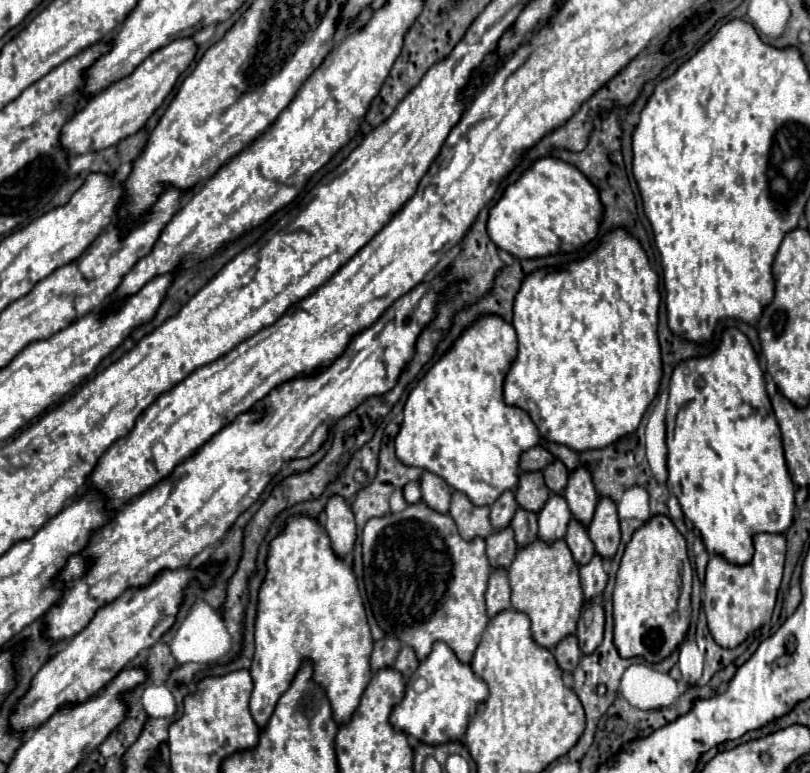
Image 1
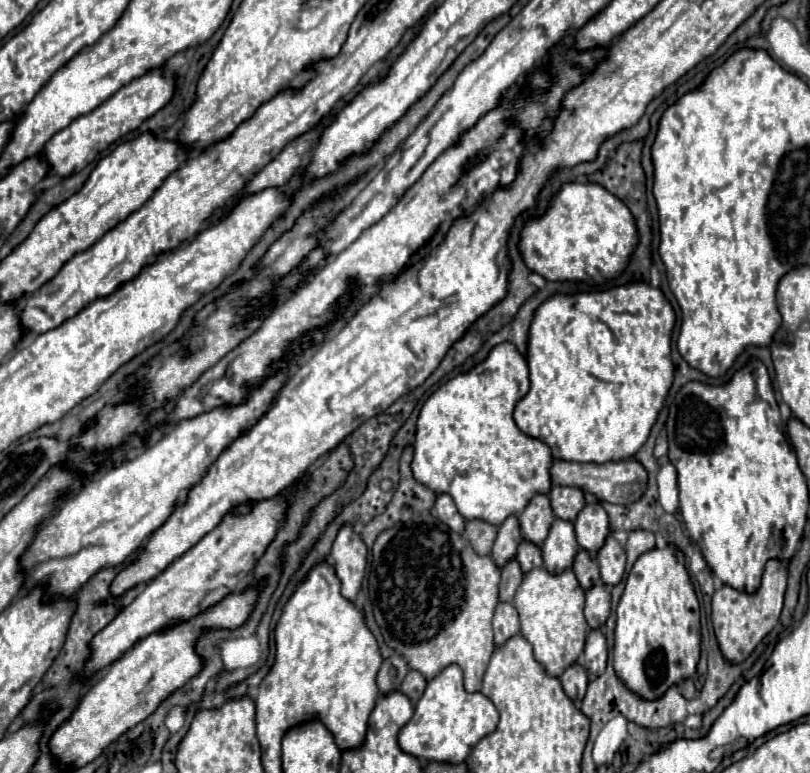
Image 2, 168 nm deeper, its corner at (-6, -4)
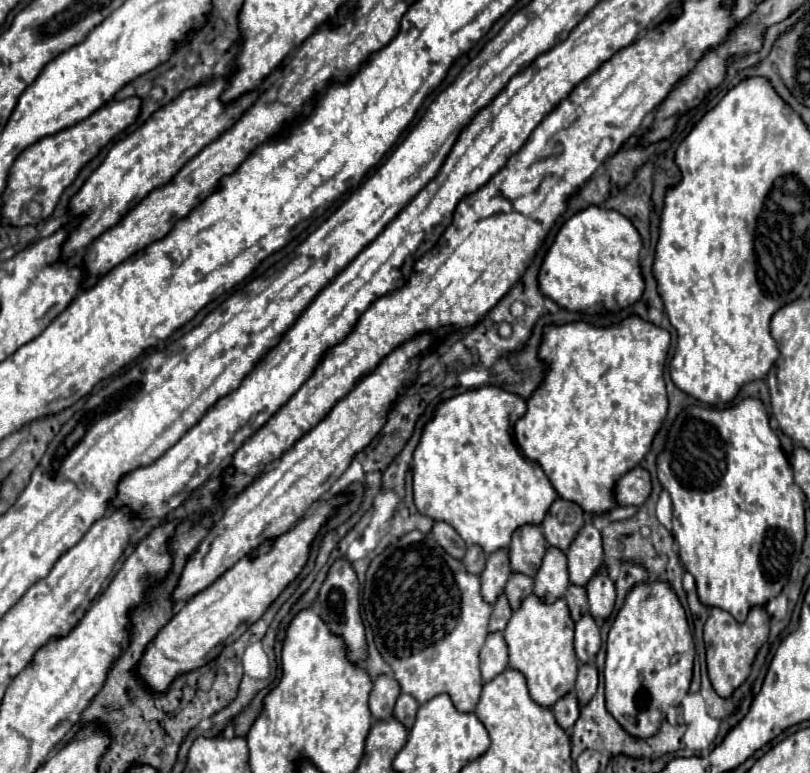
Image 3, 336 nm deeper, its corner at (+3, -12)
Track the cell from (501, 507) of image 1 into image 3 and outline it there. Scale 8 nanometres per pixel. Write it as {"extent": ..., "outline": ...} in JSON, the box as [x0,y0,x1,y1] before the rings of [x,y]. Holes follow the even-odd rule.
{"extent":[481,548,511,602],"outline":[[[505,548],[491,552],[487,556],[487,566],[481,572],[481,594],[487,602],[495,602],[497,596],[503,592],[505,582],[511,574],[511,566],[509,566],[509,554]]]}

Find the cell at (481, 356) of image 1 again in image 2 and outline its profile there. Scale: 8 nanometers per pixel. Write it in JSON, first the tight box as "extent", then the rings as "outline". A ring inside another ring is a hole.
{"extent":[412,342,554,526],"outline":[[[504,342],[504,344],[498,344],[498,346],[488,354],[488,358],[486,358],[482,364],[478,364],[474,370],[470,370],[470,372],[466,372],[466,374],[458,374],[458,376],[452,378],[450,382],[442,384],[442,386],[426,400],[426,404],[424,404],[422,410],[420,410],[420,416],[418,416],[418,422],[416,422],[416,428],[418,428],[418,430],[416,430],[414,460],[412,460],[414,478],[416,478],[420,484],[424,484],[426,488],[430,488],[432,492],[450,494],[452,500],[456,502],[458,512],[464,516],[464,520],[484,520],[484,522],[488,522],[488,524],[492,524],[492,526],[498,526],[498,524],[502,524],[510,514],[512,514],[512,516],[520,514],[520,512],[526,508],[526,504],[532,500],[532,496],[536,496],[536,494],[548,494],[550,488],[552,488],[550,468],[552,468],[552,462],[554,462],[554,460],[552,460],[550,448],[548,448],[544,442],[540,442],[540,440],[528,438],[528,436],[516,426],[516,422],[514,422],[514,418],[512,418],[516,404],[526,396],[528,390],[530,390],[530,380],[528,380],[528,364],[526,364],[524,356],[522,356],[510,342]]]}

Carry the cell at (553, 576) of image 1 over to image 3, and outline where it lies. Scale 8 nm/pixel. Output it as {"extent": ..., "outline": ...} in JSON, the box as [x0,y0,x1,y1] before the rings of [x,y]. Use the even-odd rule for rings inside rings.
{"extent":[503,594,577,708],"outline":[[[535,594],[527,596],[503,632],[509,646],[509,664],[527,678],[529,694],[535,702],[551,708],[563,694],[571,692],[577,678],[577,656],[573,652],[573,628],[575,622],[569,614],[565,598],[553,604],[543,604]]]}

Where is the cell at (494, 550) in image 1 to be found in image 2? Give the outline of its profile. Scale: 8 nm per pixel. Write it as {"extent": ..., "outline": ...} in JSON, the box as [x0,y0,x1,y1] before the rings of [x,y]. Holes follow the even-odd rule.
{"extent":[500,558,524,602],"outline":[[[514,558],[512,562],[508,562],[508,564],[500,570],[500,574],[502,574],[500,600],[502,600],[502,602],[512,602],[518,586],[522,584],[522,578],[524,578],[524,576],[522,576],[522,570],[520,570],[520,566],[518,566],[518,562],[516,562],[516,558]]]}

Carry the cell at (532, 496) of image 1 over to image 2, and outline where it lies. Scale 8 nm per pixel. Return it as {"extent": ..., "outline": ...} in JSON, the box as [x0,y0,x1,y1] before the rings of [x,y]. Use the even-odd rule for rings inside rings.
{"extent":[518,494,554,546],"outline":[[[536,494],[530,504],[524,508],[524,512],[518,514],[520,530],[524,534],[524,540],[532,542],[534,546],[542,546],[550,524],[554,522],[554,512],[550,508],[550,498],[546,494]]]}

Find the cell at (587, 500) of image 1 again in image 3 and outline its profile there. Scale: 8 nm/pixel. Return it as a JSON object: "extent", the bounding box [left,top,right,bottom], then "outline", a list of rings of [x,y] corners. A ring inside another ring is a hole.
{"extent":[565,522,603,586],"outline":[[[587,522],[565,552],[569,560],[569,578],[573,584],[585,586],[587,580],[603,566],[601,532],[593,522]]]}

